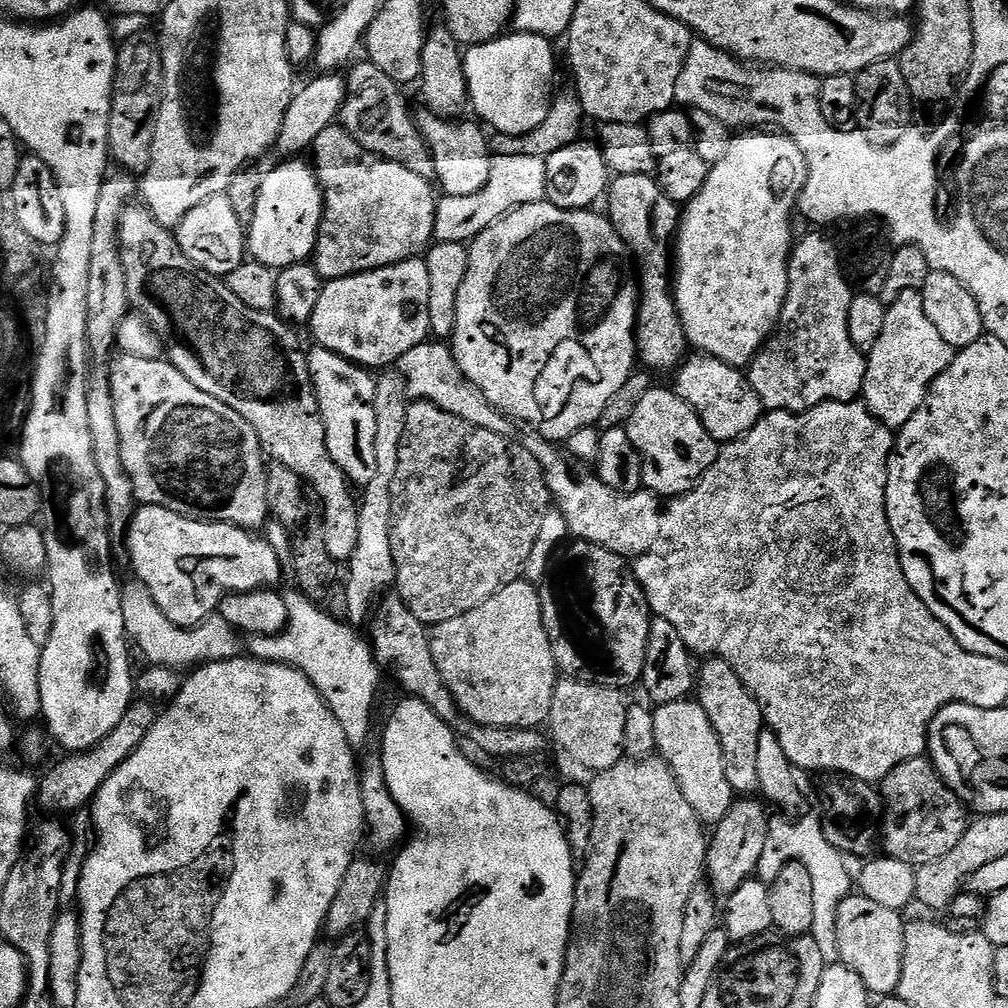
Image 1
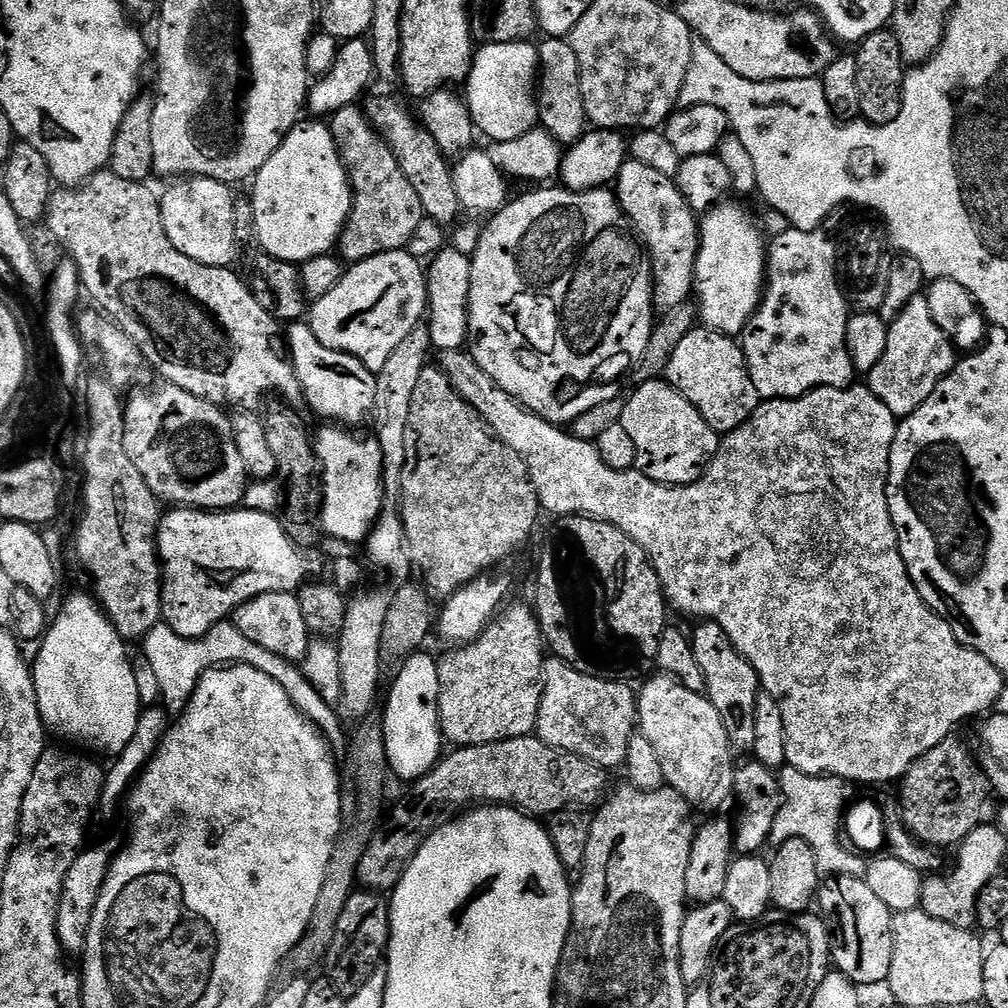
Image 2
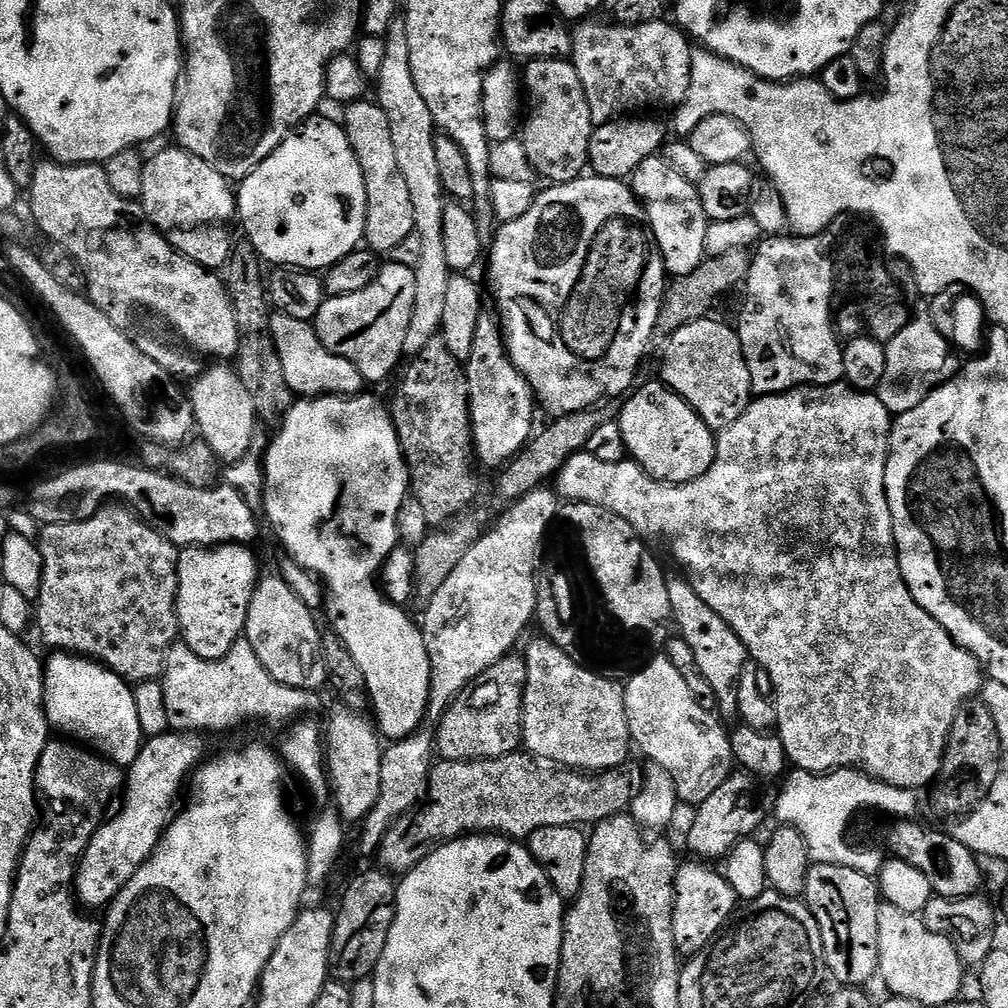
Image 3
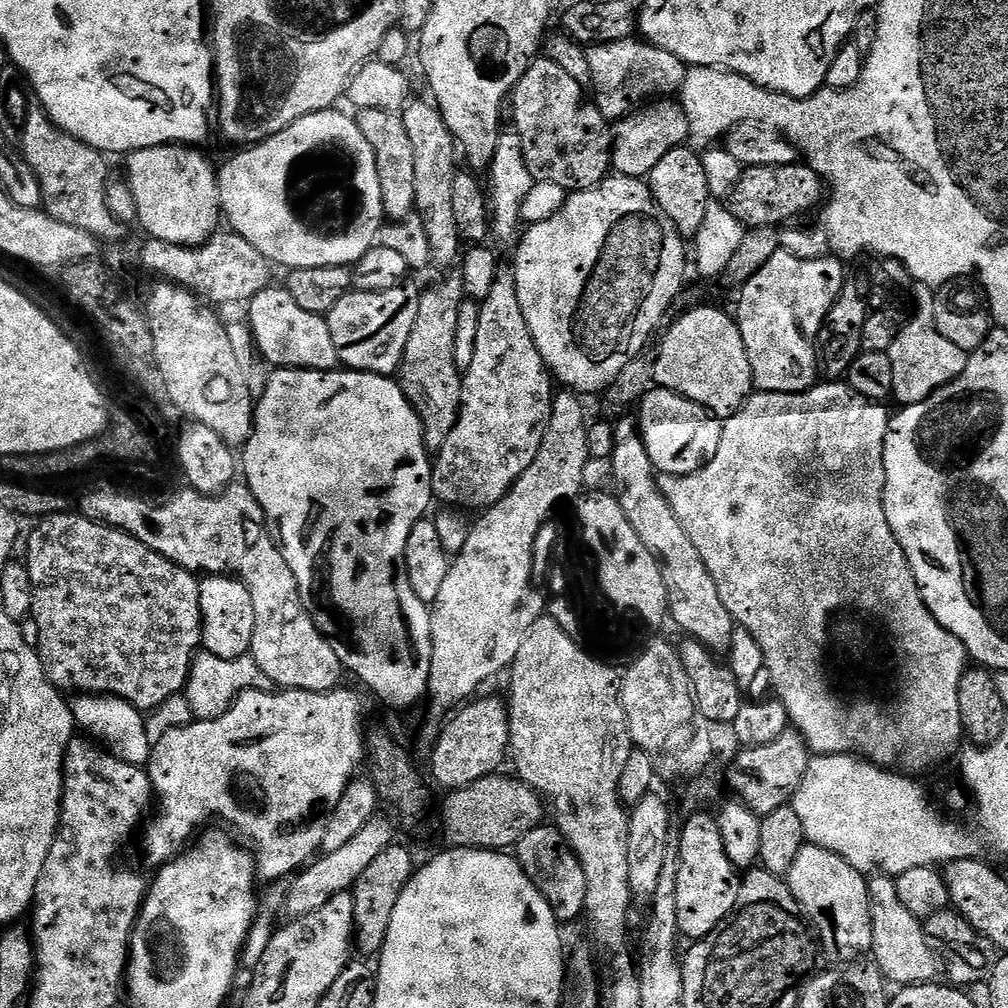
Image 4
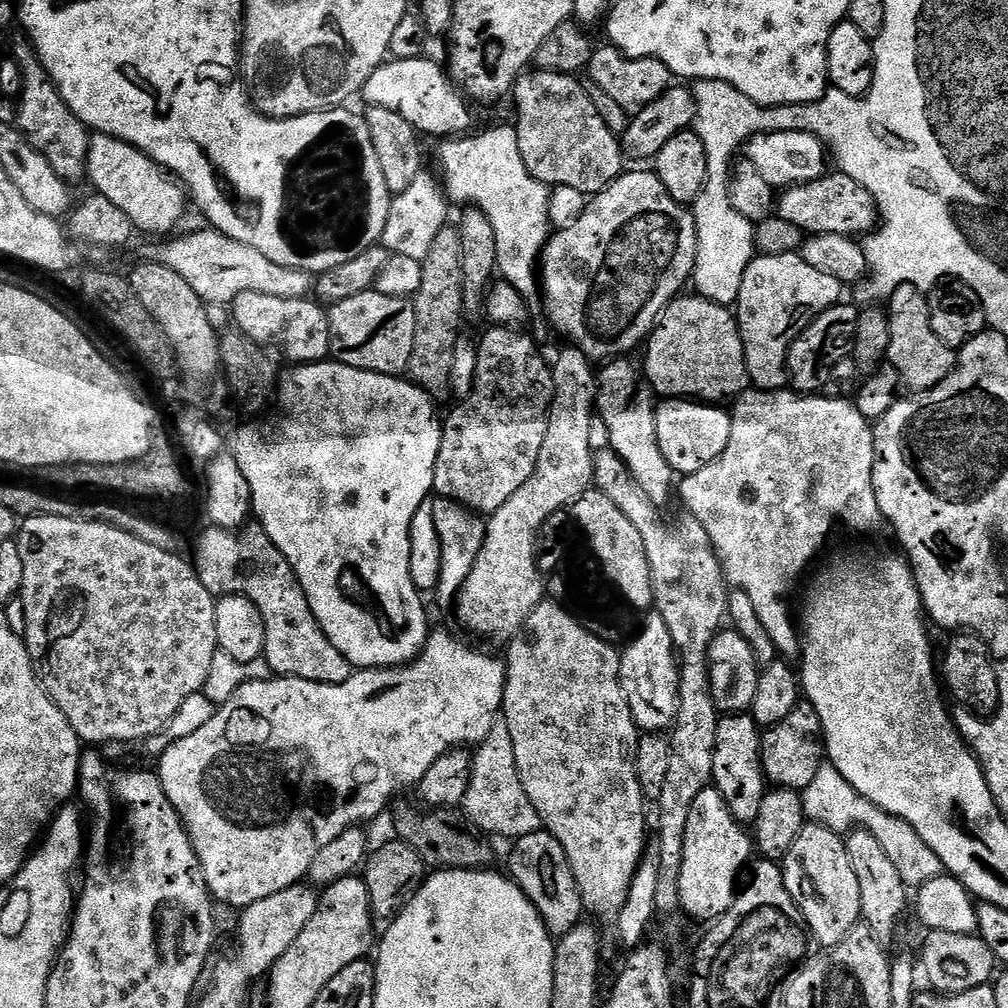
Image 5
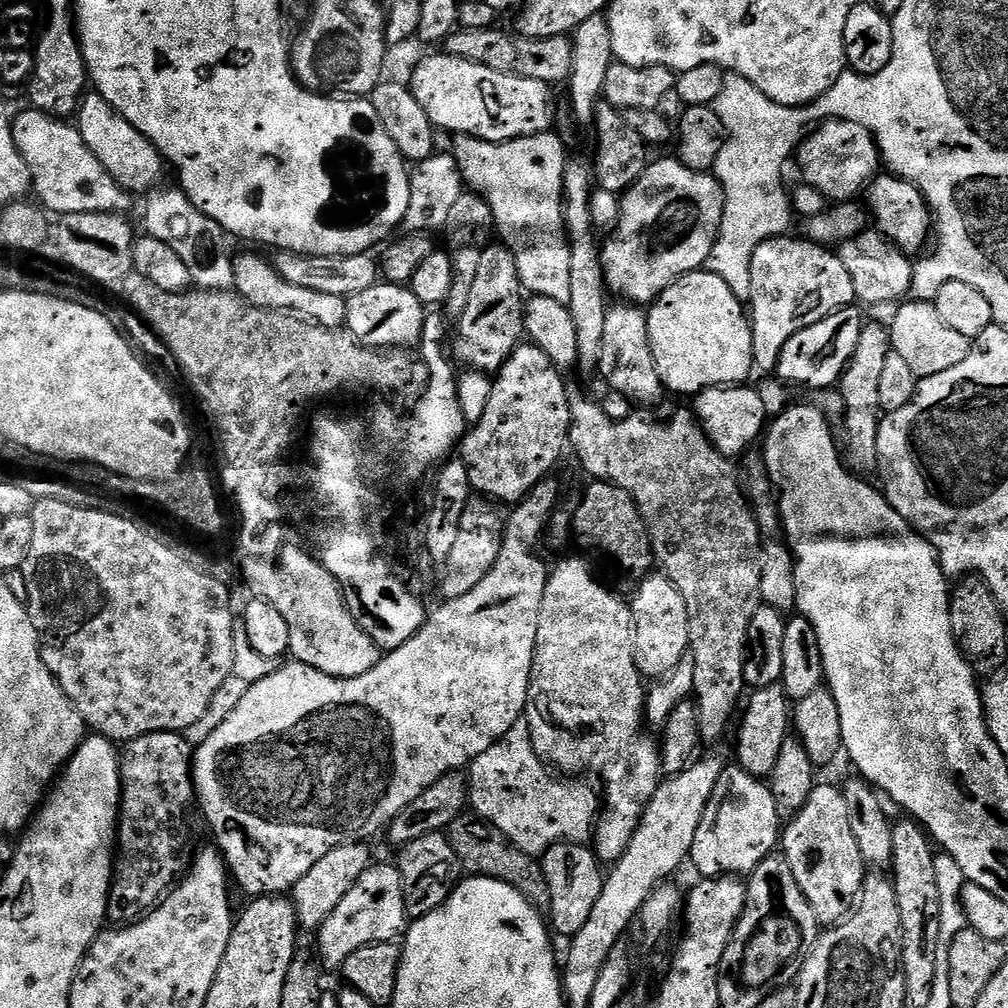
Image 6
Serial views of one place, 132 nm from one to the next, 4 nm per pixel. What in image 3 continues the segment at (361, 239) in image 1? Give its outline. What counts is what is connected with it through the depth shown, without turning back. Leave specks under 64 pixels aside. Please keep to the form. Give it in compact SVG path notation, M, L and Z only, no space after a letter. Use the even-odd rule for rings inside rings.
M368 98L355 100L343 110L342 127L350 138L366 182L366 230L363 243L377 254L390 254L403 239L410 238L410 234L416 231L414 206L410 203L406 178L402 178L402 170L398 170L394 138L390 138L390 122L386 122L386 114L379 104Z

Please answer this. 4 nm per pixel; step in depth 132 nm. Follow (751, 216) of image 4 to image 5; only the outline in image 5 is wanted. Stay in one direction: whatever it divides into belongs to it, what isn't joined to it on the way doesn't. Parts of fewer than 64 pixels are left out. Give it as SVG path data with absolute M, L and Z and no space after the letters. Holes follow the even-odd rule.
M829 171L822 178L783 189L778 196L778 215L798 226L809 237L838 234L853 238L863 237L877 227L878 215L874 198L866 186L858 186L850 174Z

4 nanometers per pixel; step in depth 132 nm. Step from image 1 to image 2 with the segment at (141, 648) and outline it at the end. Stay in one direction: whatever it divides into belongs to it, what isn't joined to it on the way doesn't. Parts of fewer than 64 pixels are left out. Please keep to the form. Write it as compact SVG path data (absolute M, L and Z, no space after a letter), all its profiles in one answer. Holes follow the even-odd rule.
M161 622L156 625L154 630L150 630L148 636L144 637L142 647L144 647L145 657L135 657L132 660L132 669L138 687L139 700L143 707L157 705L158 698L161 696L164 699L163 707L169 713L179 714L187 708L202 674L206 674L212 668L245 664L251 668L262 670L262 674L274 678L274 682L278 682L278 686L282 686L282 690L286 690L286 694L290 694L296 709L323 733L335 758L342 760L347 757L348 736L344 734L342 728L344 724L337 709L325 702L325 699L318 694L318 690L304 677L303 671L295 663L278 658L274 654L270 654L268 650L262 650L262 646L258 646L258 642L250 642L250 638L246 638L246 634L242 634L242 630L238 630L238 626L234 626L231 622L225 622L212 628L200 640L182 638L174 629Z

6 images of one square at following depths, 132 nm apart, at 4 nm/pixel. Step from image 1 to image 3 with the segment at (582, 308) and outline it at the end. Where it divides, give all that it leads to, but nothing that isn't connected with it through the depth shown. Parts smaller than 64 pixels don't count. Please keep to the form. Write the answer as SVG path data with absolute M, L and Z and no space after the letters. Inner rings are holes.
M583 174L576 180L564 184L553 183L546 188L548 189L545 192L541 191L537 195L526 214L514 221L501 223L497 227L496 236L490 245L492 253L487 253L486 262L488 258L488 280L492 283L492 296L496 299L494 308L500 317L500 327L504 330L504 345L508 347L514 366L518 366L518 370L532 387L532 393L536 395L539 407L543 411L545 408L546 411L552 412L548 414L557 417L583 408L591 408L609 398L623 397L637 383L636 371L644 360L644 351L647 350L648 343L654 340L658 314L664 304L666 273L662 250L652 233L651 226L648 225L644 206L623 179Z

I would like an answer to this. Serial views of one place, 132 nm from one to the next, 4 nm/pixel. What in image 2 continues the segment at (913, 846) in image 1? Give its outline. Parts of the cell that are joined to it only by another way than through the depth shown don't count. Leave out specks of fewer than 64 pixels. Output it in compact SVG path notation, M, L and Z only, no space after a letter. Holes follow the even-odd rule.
M956 734L947 736L934 750L922 754L898 784L900 816L905 826L916 835L913 837L919 843L936 850L945 850L951 844L959 846L979 828L990 797L988 775L973 749L971 752L958 737Z

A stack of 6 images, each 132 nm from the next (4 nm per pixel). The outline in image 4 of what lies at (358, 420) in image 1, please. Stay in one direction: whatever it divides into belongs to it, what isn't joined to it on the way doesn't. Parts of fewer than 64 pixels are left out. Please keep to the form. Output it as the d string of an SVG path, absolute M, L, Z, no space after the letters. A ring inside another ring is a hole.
M276 287L265 288L263 292L259 292L246 304L246 308L248 308L246 323L252 330L257 352L271 364L273 369L305 368L311 372L333 371L340 364L340 359L338 350L334 346L334 338L330 338L330 326L327 319L318 313L302 310L302 306L298 306L298 302L294 302L294 298L290 298L290 294L283 287Z

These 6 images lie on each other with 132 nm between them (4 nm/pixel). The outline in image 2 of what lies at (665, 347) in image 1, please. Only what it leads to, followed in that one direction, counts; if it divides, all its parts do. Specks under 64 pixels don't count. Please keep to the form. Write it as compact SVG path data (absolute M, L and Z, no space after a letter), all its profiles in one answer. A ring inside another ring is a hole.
M628 158L624 161L620 173L617 174L614 181L614 191L616 200L620 204L620 209L628 215L628 220L631 222L637 236L640 237L648 254L648 261L652 263L652 302L657 313L663 314L674 310L676 306L682 306L685 302L691 301L694 296L696 286L696 259L698 258L698 250L700 249L700 220L697 213L693 212L692 207L686 202L686 198L682 198L682 194L678 190L675 179L666 174L658 174L658 170L653 170L650 166L644 165L642 162Z

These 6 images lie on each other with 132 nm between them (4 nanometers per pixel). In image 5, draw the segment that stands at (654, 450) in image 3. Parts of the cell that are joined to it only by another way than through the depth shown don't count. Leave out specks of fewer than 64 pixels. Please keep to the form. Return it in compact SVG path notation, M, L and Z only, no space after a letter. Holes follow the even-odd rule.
M668 398L663 403L656 408L654 430L658 450L662 452L662 458L666 458L673 473L681 477L689 476L724 453L730 440L732 417L727 411L720 409L723 407L697 402L691 398Z

